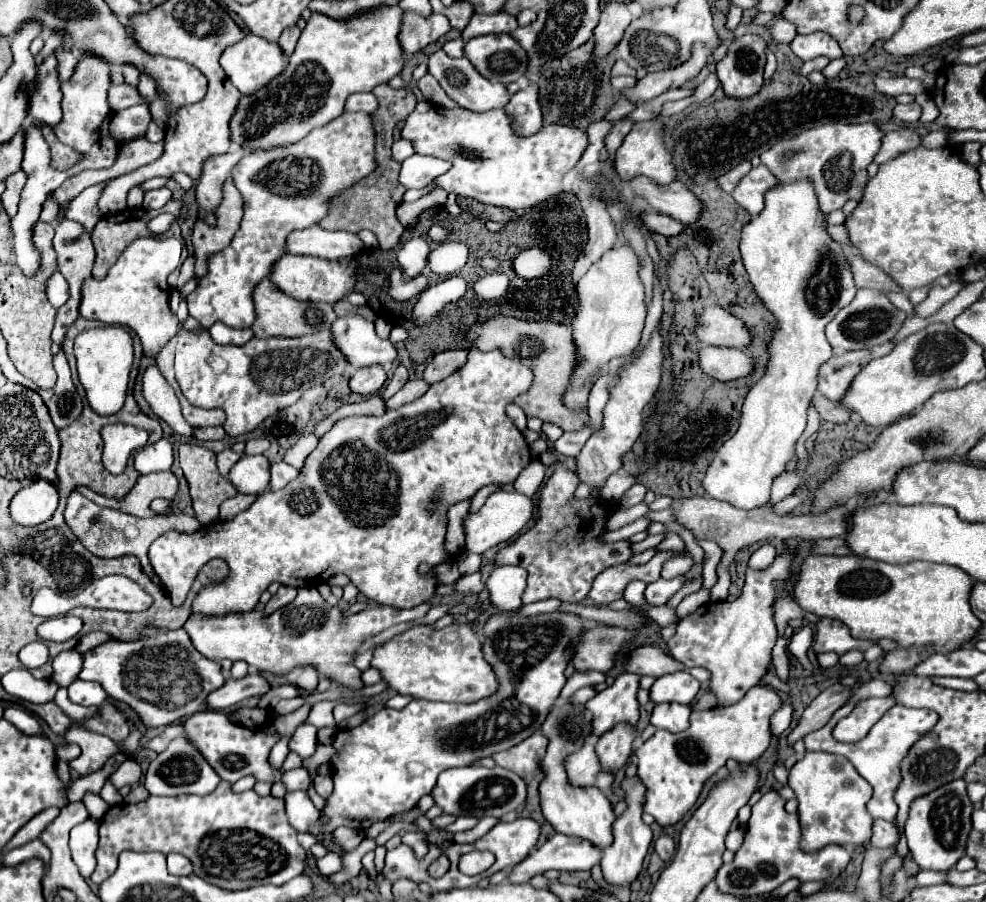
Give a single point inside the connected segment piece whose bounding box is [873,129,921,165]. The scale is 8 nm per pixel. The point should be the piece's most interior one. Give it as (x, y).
(895, 142)

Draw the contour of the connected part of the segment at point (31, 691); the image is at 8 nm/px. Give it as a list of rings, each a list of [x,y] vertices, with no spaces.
[[[27,669],[9,671],[3,677],[3,687],[13,697],[19,697],[19,699],[25,699],[25,701],[31,701],[31,703],[47,703],[47,701],[53,701],[55,693],[59,689],[59,685],[53,679],[39,681]]]

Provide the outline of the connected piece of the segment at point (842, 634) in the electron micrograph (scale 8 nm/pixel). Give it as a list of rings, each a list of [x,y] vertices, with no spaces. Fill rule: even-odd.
[[[821,617],[817,621],[817,625],[815,625],[815,645],[813,645],[815,653],[833,651],[837,655],[843,655],[843,653],[853,651],[853,649],[865,653],[873,645],[877,645],[877,643],[851,637],[849,629],[841,621],[835,621],[835,619],[829,619],[829,617]]]

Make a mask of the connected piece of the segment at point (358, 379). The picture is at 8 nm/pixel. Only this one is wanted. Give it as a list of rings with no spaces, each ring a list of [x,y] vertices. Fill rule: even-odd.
[[[371,365],[371,367],[357,369],[349,381],[349,387],[353,393],[369,397],[369,395],[379,393],[381,387],[385,385],[385,381],[387,381],[385,369],[381,365]]]

